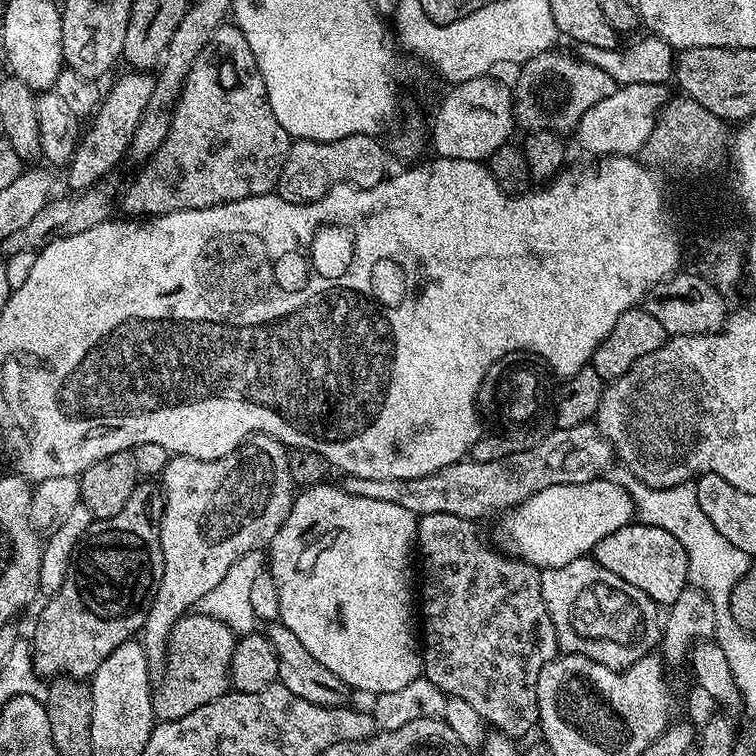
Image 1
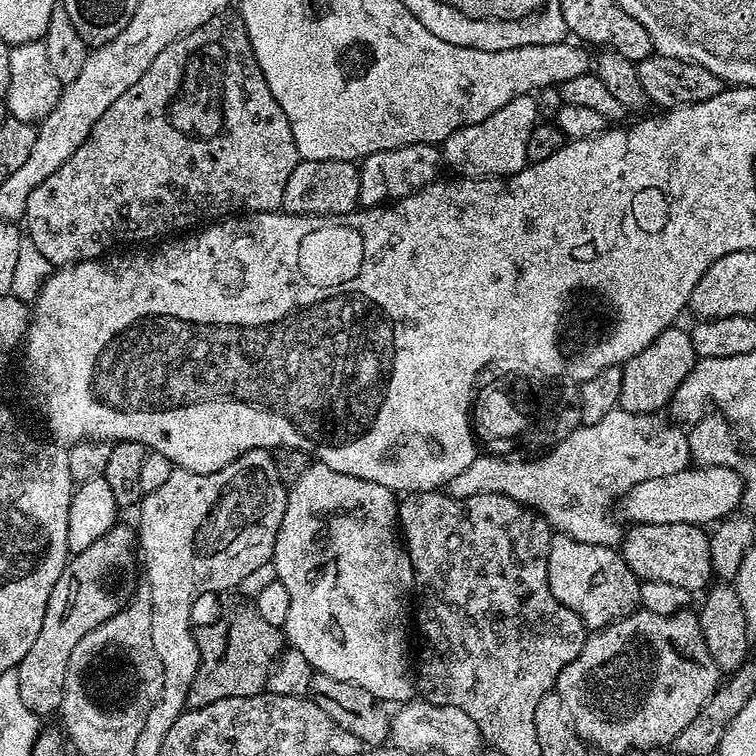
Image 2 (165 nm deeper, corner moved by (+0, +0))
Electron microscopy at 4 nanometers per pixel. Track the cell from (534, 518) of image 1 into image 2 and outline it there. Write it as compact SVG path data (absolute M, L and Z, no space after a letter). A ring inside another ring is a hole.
M689 466L678 474L666 474L666 478L650 478L650 482L638 482L638 486L620 497L618 508L624 511L625 518L632 524L708 526L733 515L743 494L744 481L732 468Z

